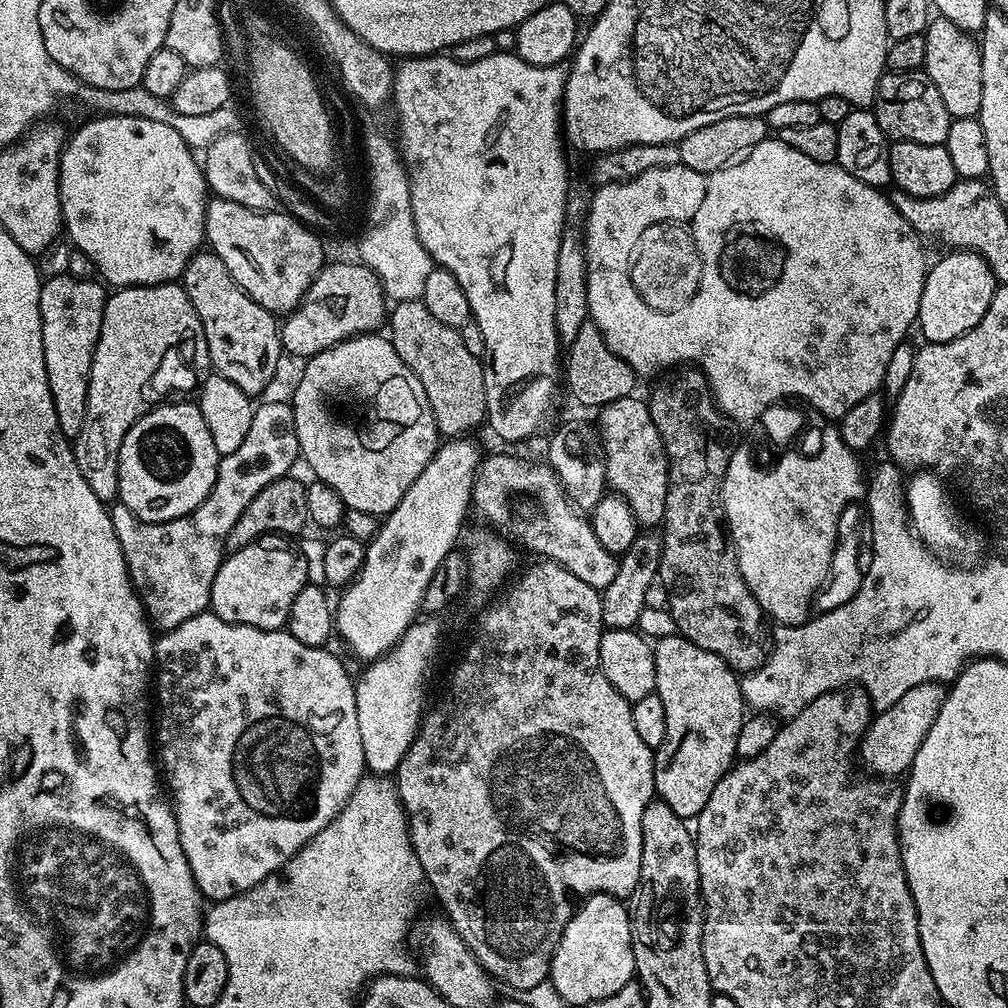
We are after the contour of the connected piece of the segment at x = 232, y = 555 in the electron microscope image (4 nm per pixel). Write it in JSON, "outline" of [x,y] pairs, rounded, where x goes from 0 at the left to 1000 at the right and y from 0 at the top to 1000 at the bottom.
{"outline":[[[271,530],[259,532],[256,536],[249,536],[244,542],[227,547],[222,557],[218,559],[218,564],[210,578],[209,606],[226,619],[243,619],[260,625],[281,624],[285,620],[292,592],[296,585],[300,585],[302,580],[307,578],[306,557],[295,545],[293,548],[286,539],[283,533]]]}

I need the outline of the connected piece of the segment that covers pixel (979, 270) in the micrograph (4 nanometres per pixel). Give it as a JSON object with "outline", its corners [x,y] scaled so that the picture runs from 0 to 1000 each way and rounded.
{"outline":[[[944,248],[937,253],[922,265],[915,288],[911,326],[922,341],[938,341],[970,323],[990,285],[988,273],[969,250]]]}

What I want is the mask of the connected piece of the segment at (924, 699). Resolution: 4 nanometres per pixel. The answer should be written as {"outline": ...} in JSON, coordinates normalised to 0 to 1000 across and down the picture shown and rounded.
{"outline":[[[933,677],[907,681],[907,685],[899,685],[887,700],[866,709],[851,743],[852,753],[857,753],[858,760],[865,765],[862,767],[873,772],[893,772],[900,767],[907,748],[911,748],[911,740],[915,740],[915,732],[923,728],[923,720],[927,720],[927,712],[931,712],[935,704],[938,686],[938,680]]]}

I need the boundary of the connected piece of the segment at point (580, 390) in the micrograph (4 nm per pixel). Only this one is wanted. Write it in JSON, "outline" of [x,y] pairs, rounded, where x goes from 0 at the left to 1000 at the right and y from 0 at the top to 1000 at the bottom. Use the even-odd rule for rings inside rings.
{"outline":[[[581,320],[573,327],[569,339],[562,342],[562,352],[558,357],[558,377],[562,382],[562,389],[568,393],[575,401],[583,405],[594,407],[605,399],[613,399],[613,395],[621,395],[632,388],[633,374],[605,343],[601,343],[601,335],[597,335],[597,327],[589,320]]]}

